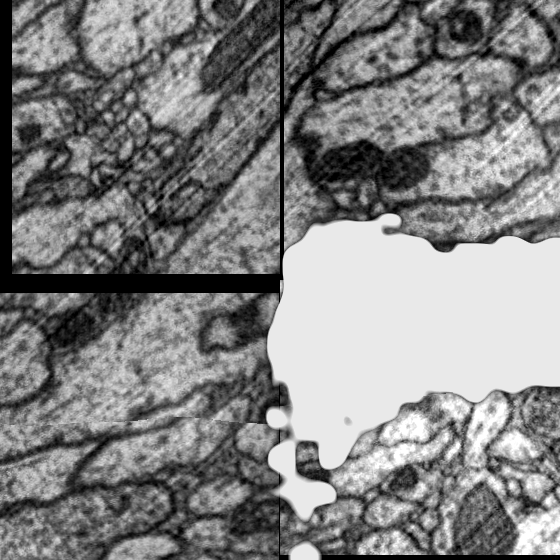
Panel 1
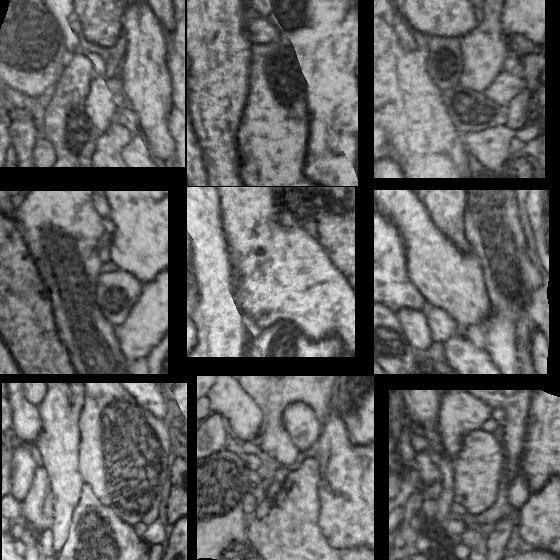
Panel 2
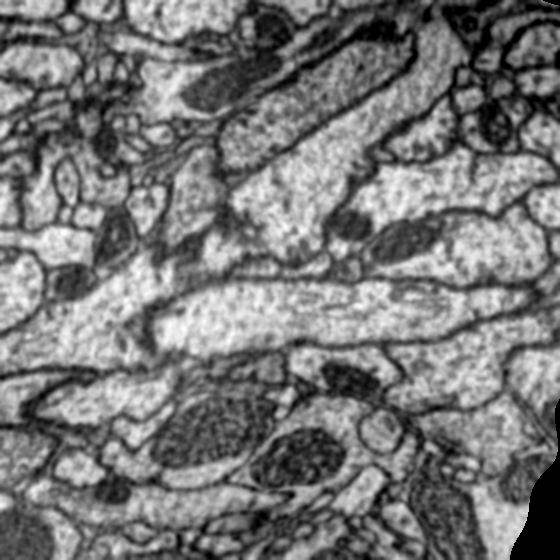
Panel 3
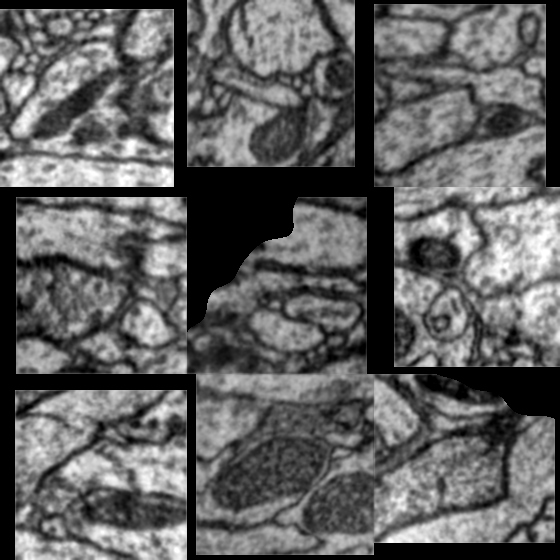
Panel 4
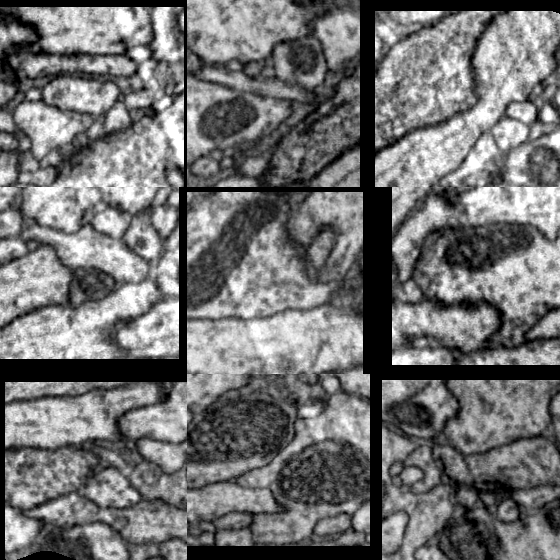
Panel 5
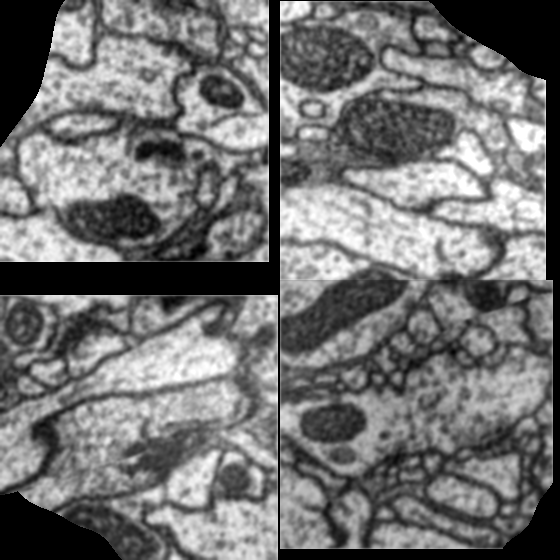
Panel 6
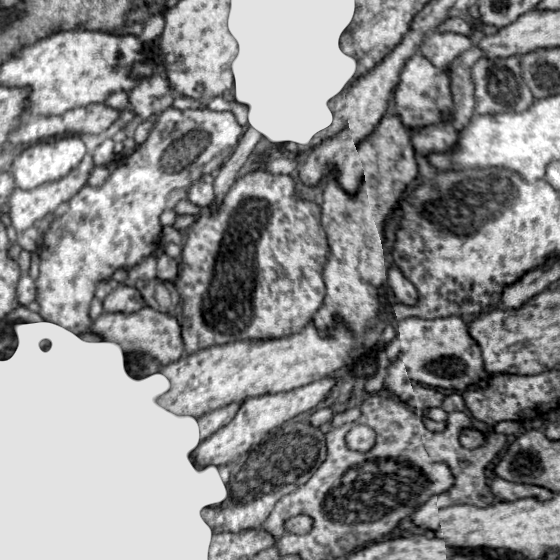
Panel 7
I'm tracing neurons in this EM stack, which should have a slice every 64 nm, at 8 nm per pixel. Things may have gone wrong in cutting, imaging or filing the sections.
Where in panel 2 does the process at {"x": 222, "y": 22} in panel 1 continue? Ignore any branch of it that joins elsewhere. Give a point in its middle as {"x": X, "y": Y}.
{"x": 116, "y": 291}

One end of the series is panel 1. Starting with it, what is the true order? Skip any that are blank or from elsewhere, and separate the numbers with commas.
1, 2, 3, 4, 5, 6, 7

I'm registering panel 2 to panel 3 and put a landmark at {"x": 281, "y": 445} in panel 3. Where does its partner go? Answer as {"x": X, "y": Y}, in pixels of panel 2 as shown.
{"x": 108, "y": 527}

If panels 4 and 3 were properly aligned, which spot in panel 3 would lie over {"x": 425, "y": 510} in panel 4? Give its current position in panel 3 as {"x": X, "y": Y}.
{"x": 355, "y": 99}

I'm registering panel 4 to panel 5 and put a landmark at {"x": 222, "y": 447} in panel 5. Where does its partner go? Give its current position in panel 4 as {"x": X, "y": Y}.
{"x": 254, "y": 491}

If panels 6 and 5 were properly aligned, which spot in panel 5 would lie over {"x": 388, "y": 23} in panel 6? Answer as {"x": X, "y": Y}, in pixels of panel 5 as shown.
{"x": 273, "y": 532}

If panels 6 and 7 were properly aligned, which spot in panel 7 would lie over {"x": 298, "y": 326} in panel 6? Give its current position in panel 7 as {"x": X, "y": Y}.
{"x": 252, "y": 222}

